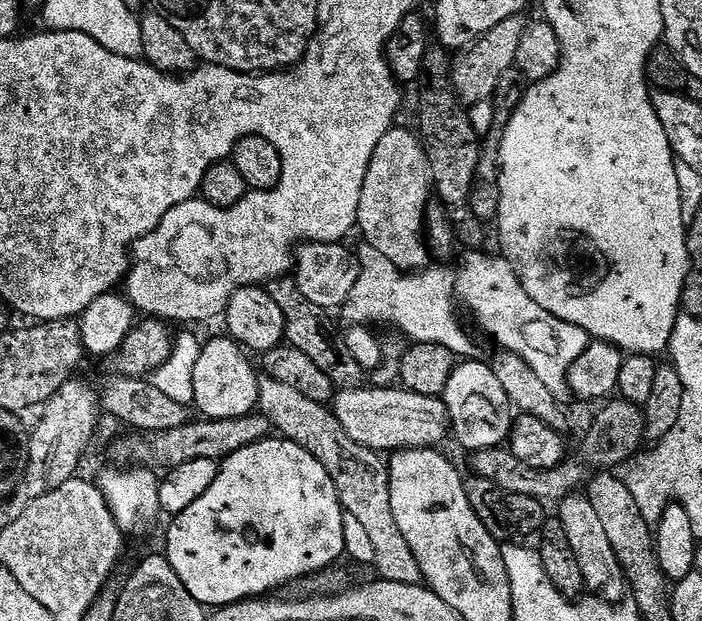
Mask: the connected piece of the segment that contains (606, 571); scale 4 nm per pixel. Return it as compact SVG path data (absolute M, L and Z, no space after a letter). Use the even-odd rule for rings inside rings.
M569 494L559 501L558 508L558 519L566 530L566 542L570 542L574 558L578 558L585 589L593 597L607 600L610 604L621 603L626 596L624 571L618 562L618 554L614 554L614 546L610 546L610 538L598 519L598 513L595 512L594 506L590 506L587 495Z

